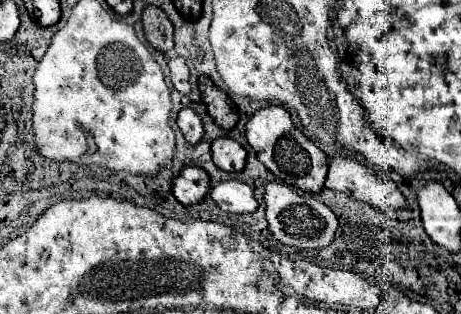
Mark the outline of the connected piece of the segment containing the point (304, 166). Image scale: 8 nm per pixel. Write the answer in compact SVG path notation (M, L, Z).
M270 104L256 110L246 124L246 138L248 138L248 144L256 150L256 156L260 158L260 162L276 178L280 178L290 186L298 186L300 190L306 190L306 192L322 190L328 174L328 156L294 126L284 106Z

